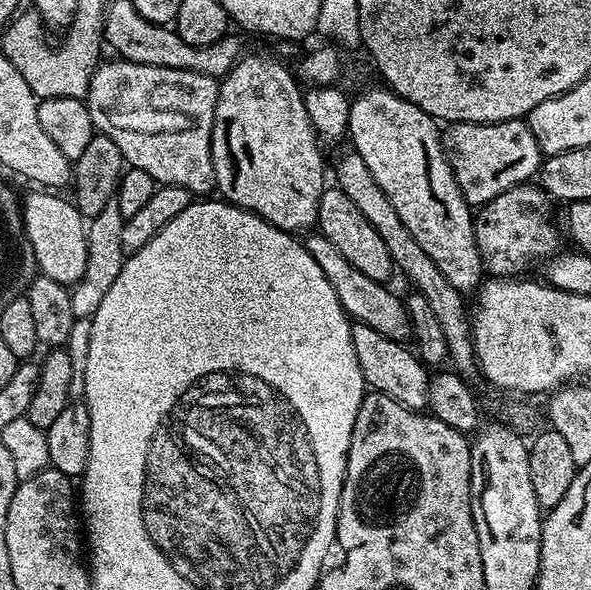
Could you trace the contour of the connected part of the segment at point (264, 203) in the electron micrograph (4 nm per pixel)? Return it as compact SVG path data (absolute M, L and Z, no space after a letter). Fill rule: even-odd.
M241 55L240 59L232 65L232 69L219 81L218 102L214 110L214 126L212 127L212 165L214 166L214 178L216 179L215 191L230 204L237 204L248 212L258 214L266 222L278 226L284 232L293 234L307 233L308 227L316 224L318 214L318 202L324 193L326 181L324 181L324 156L320 153L321 141L316 135L314 126L310 122L310 114L306 114L304 105L304 92L298 83L291 67L279 64L272 56L248 56Z

